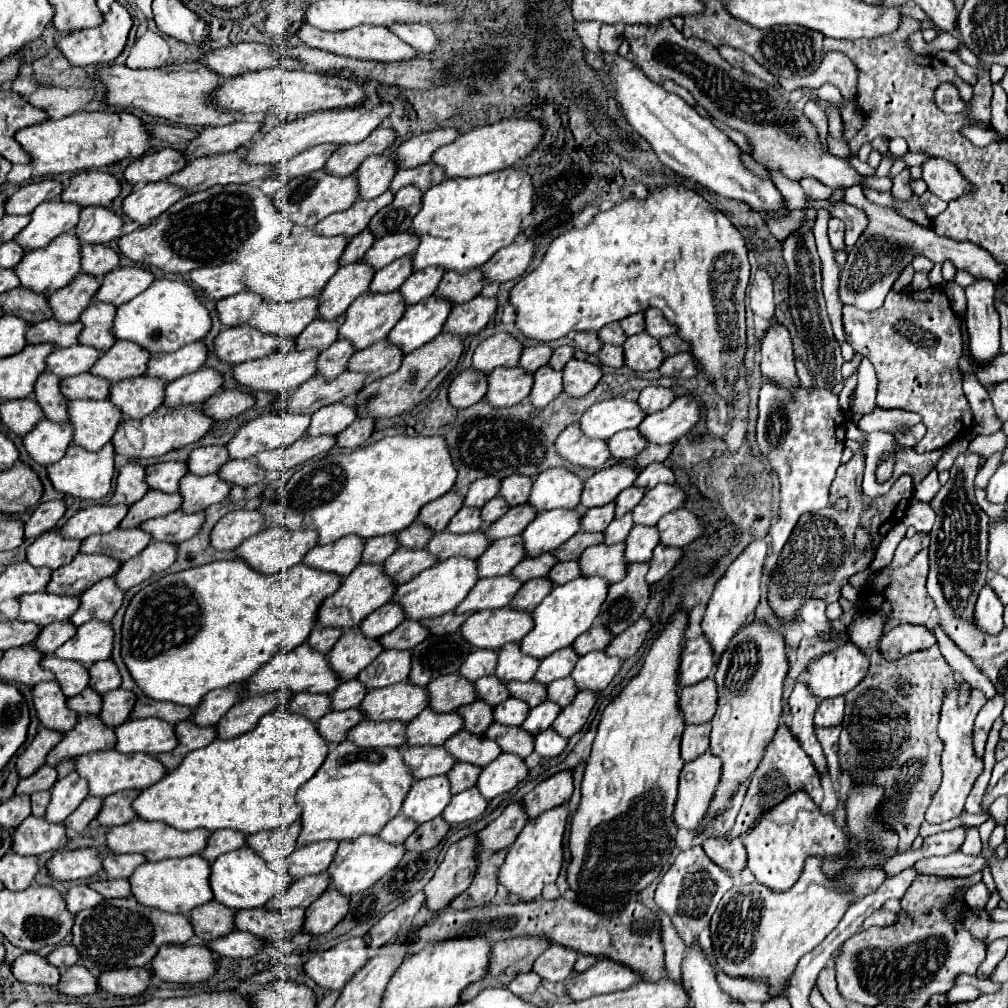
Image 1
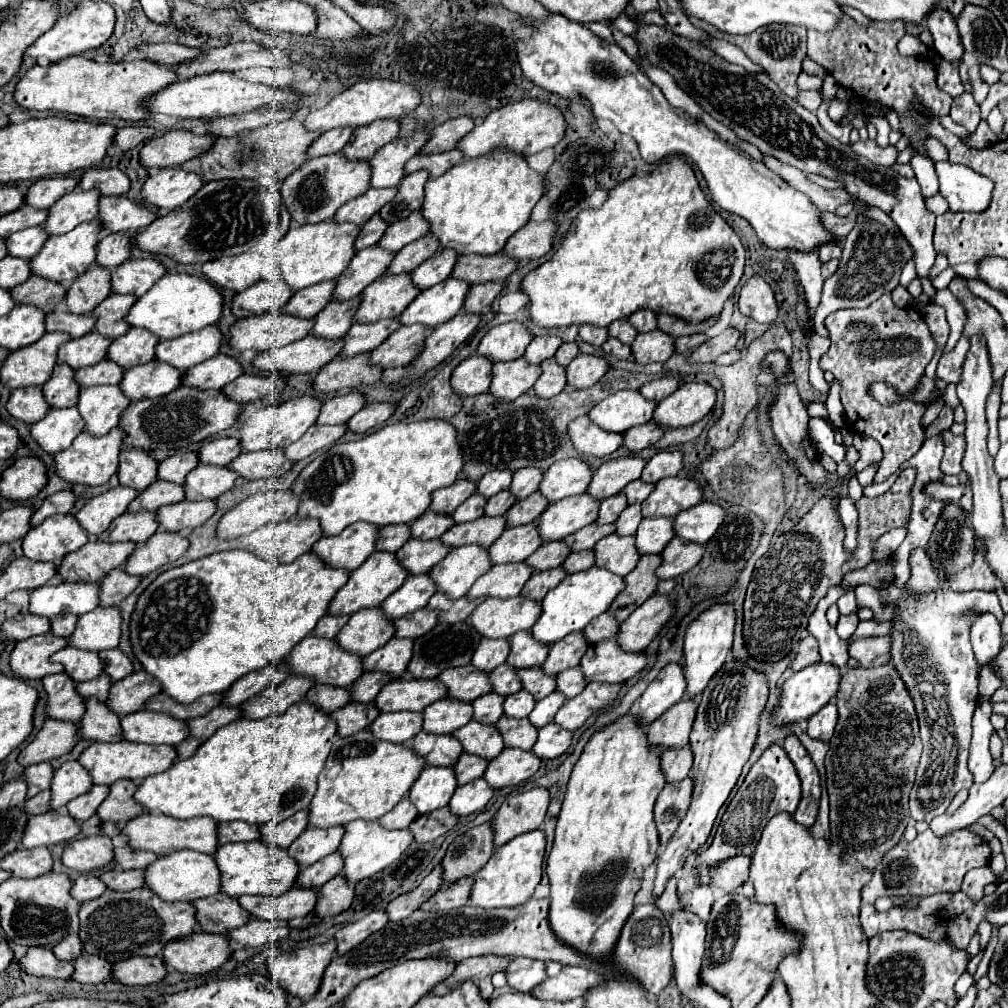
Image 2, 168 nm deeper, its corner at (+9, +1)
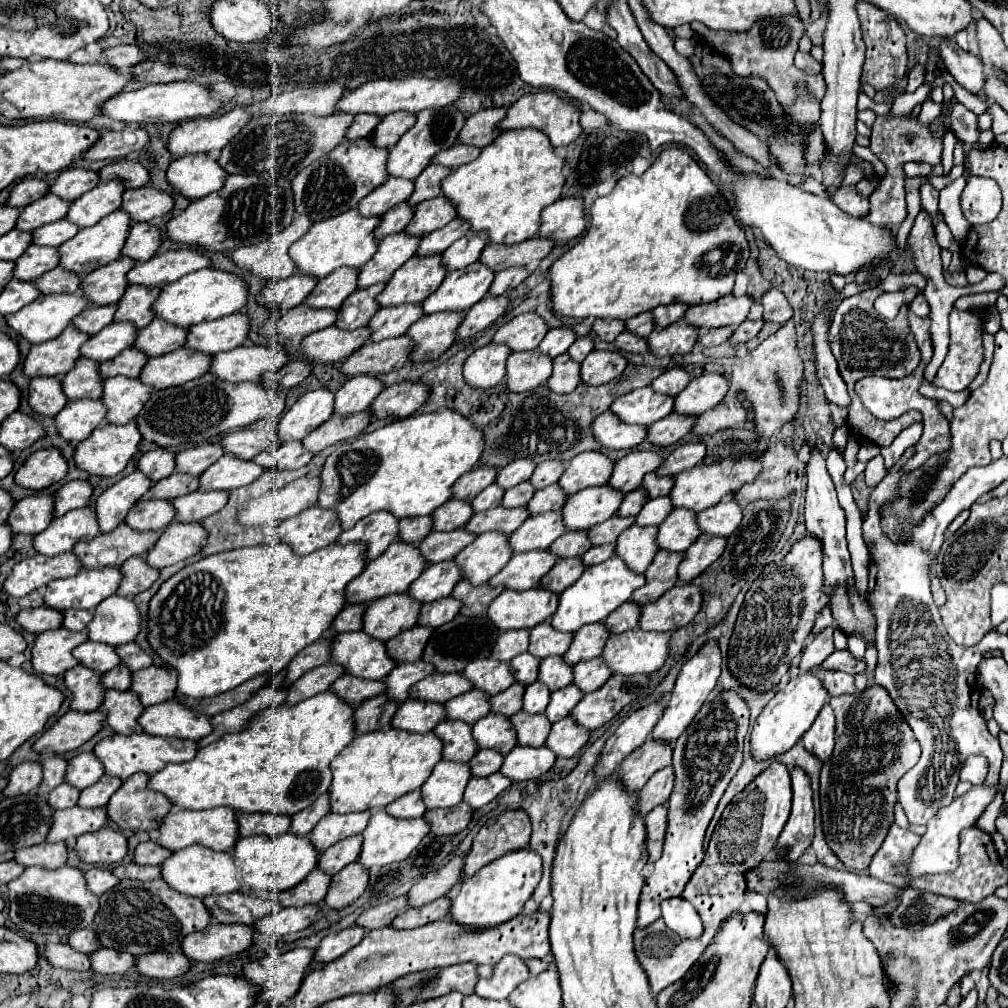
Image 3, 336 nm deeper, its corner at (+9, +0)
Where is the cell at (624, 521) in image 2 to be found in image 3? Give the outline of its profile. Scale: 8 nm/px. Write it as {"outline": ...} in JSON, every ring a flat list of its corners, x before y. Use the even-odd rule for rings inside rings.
{"outline":[[655,497,655,499,649,499,643,509,639,511,639,515,635,517,635,525,643,525,643,527,649,527,649,525,659,525,669,513,671,513,671,501,669,497]]}

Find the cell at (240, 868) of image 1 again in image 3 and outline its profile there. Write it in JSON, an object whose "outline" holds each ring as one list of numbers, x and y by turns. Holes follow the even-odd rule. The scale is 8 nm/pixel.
{"outline":[[283,833,277,837,269,835,251,835,243,837,233,847,233,859,237,865,239,879,245,885,251,885,255,891,279,893,299,885,317,865,317,851,311,849,309,837,297,837,293,833]]}

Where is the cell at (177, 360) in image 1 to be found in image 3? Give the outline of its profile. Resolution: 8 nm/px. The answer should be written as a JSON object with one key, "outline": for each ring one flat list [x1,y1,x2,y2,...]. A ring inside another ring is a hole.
{"outline":[[233,313,223,319,193,325,187,331,183,347,197,349,199,353,205,355,215,355,243,345,247,339,247,331,249,331,249,317,245,313]]}

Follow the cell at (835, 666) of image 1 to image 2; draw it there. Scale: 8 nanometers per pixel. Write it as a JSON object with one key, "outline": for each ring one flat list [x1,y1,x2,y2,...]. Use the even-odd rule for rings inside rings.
{"outline":[[811,664,803,670,799,670,797,674,793,674,791,678,785,680,783,688,781,688,781,696,773,708,773,716,771,716,771,724,773,726,791,726,799,720,809,720,815,712,819,712,827,702,833,700,837,688,839,688,839,672,835,672,835,668,831,668,831,664]]}

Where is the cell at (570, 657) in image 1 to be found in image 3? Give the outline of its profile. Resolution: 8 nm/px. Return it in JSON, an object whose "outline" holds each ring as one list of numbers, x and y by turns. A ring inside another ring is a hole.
{"outline":[[603,623,583,625,583,629,579,629,579,633,573,635,573,641,571,641,567,653,563,655,563,661,567,661,569,665,575,665,575,663,599,657,607,637,609,637,609,633]]}

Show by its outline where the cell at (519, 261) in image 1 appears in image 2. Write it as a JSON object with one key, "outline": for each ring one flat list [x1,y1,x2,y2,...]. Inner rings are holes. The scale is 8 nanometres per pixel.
{"outline":[[553,220,545,222,527,222,509,242,503,250,505,254,511,254,517,260,533,260,545,256,555,240,557,224]]}

